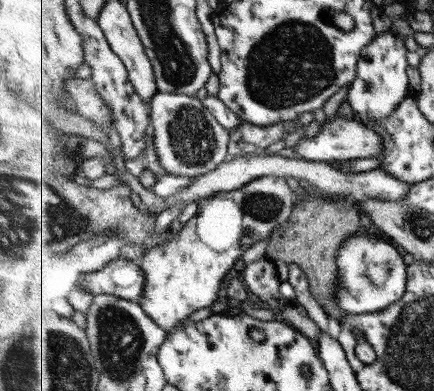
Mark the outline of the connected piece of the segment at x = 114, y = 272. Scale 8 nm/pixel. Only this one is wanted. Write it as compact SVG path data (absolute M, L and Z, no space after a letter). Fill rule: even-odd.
M117 258L101 270L84 273L80 285L95 297L111 295L133 302L145 296L145 271L131 260Z

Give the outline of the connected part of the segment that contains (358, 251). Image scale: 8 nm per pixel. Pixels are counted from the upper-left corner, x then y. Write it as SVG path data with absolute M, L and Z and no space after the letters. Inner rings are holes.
M360 231L351 235L338 254L339 290L337 302L349 315L375 314L395 305L405 295L408 264L401 252L385 240Z

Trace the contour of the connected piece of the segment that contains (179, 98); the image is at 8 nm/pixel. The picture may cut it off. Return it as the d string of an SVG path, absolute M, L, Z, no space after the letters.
M158 92L150 101L151 128L163 168L173 176L197 177L228 159L230 130L194 95Z

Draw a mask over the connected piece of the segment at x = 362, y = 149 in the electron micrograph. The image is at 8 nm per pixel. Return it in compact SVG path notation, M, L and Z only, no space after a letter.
M336 116L324 126L320 134L316 134L310 139L300 139L291 149L296 150L301 158L313 162L329 162L336 165L344 163L354 158L373 158L380 152L384 152L385 145L382 136L367 125L359 122L355 118L344 118Z

